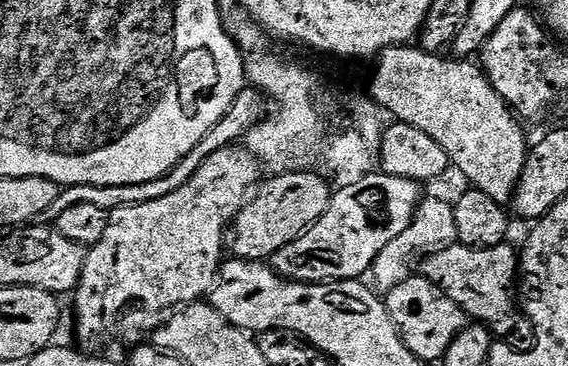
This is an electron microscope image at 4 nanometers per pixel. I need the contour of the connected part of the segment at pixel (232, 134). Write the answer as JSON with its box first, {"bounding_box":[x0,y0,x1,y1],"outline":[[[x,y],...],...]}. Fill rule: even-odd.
{"bounding_box":[42,87,269,223],"outline":[[[244,87],[237,95],[237,99],[233,99],[227,114],[207,132],[205,139],[201,139],[201,143],[197,143],[197,147],[193,147],[193,151],[189,151],[189,155],[185,155],[185,159],[181,159],[165,175],[161,175],[157,179],[149,179],[149,183],[66,186],[60,192],[57,203],[50,205],[49,211],[43,213],[42,220],[53,223],[57,219],[57,215],[61,215],[61,211],[65,211],[77,203],[93,203],[93,207],[101,207],[110,211],[126,205],[153,203],[153,199],[162,199],[165,195],[173,195],[173,191],[177,191],[182,185],[189,183],[189,179],[193,179],[193,171],[197,171],[197,167],[201,167],[201,163],[205,159],[209,159],[209,155],[213,155],[213,151],[221,151],[228,145],[236,144],[254,125],[260,125],[263,122],[269,113],[266,100],[268,101],[268,98],[265,96],[264,90],[258,87],[252,87],[252,89]]]}

